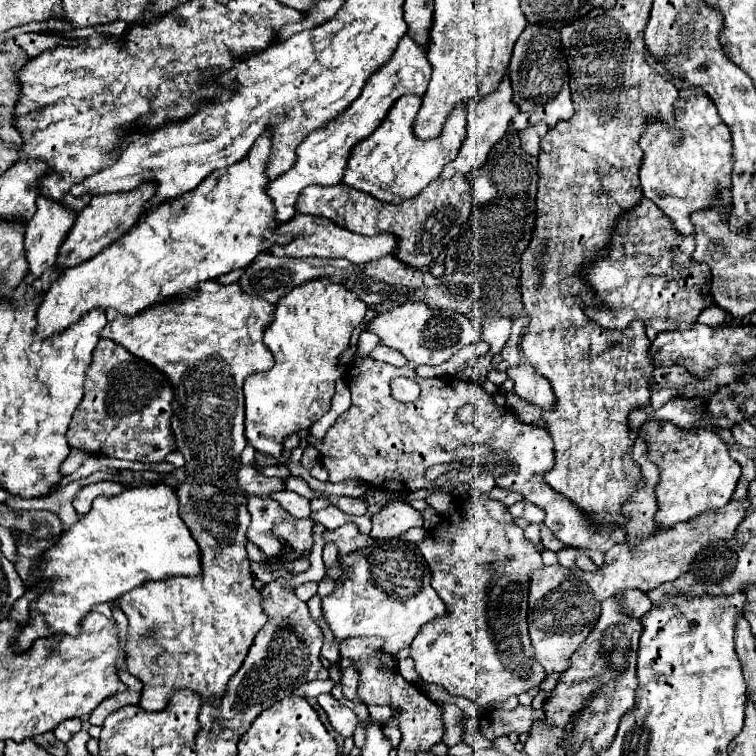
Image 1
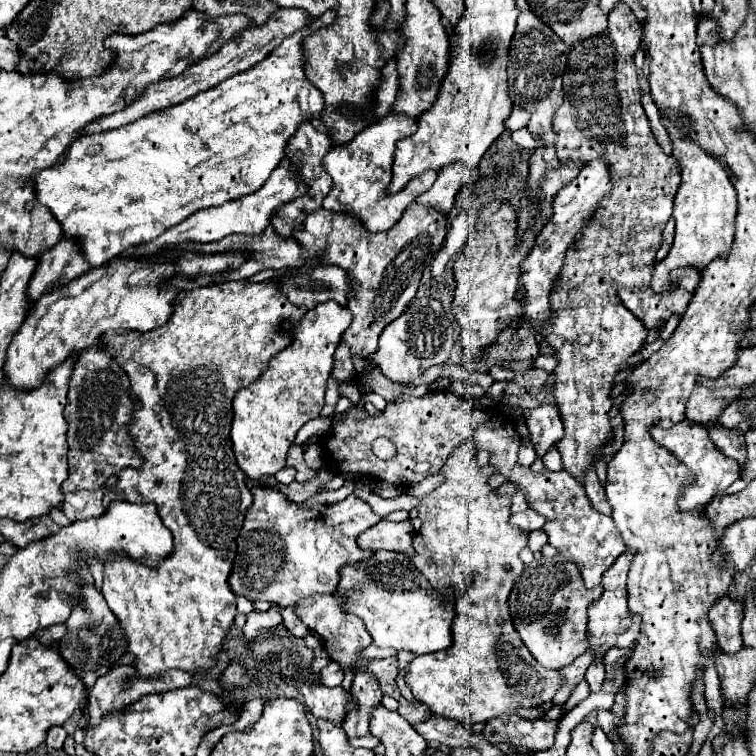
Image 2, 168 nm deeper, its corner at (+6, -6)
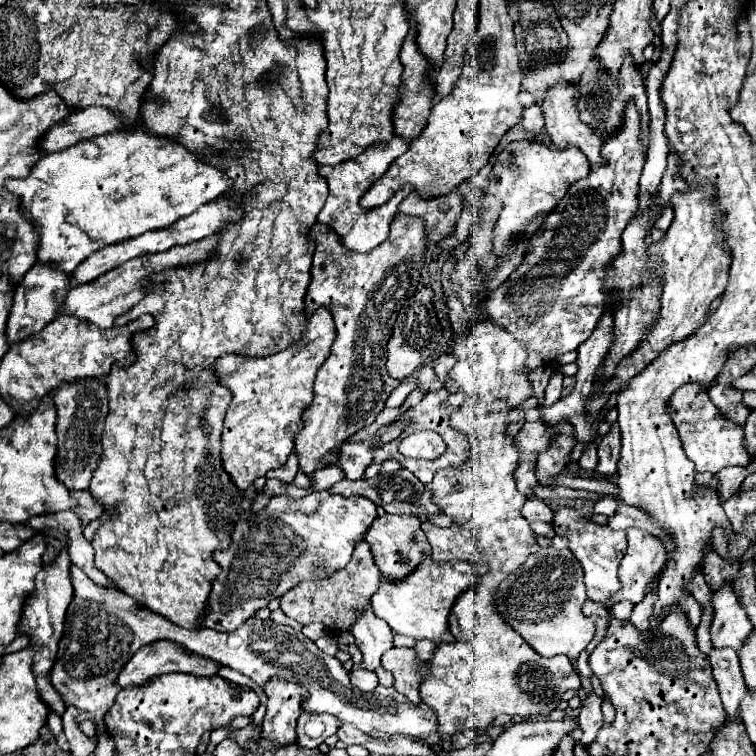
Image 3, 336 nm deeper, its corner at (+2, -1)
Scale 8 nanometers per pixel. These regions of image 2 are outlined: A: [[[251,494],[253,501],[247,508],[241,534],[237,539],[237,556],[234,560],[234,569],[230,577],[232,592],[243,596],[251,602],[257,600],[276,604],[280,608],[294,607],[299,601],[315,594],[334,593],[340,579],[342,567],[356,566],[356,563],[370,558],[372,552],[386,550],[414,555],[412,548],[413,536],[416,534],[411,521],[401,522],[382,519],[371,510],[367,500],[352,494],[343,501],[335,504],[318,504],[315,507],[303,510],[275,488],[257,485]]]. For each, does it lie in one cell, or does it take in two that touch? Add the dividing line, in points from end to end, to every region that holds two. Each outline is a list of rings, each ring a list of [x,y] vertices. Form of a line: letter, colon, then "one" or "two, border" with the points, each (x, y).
A: two, border (381, 520), (363, 530), (356, 537), (356, 542), (362, 548), (368, 549), (371, 552)

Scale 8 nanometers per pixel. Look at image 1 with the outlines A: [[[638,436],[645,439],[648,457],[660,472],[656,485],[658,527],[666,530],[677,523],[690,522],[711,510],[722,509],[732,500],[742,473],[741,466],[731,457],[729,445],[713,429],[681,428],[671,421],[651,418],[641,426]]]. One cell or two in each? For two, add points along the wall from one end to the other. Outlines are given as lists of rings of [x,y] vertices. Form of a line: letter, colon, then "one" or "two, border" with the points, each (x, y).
A: one

